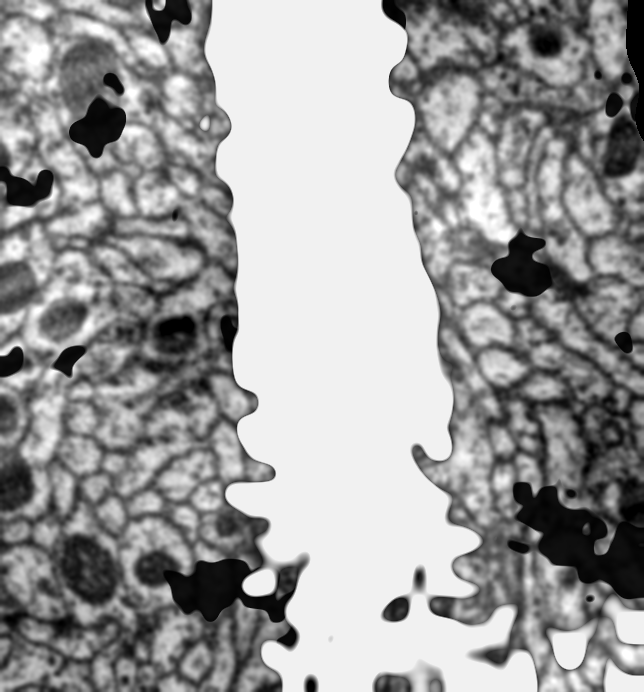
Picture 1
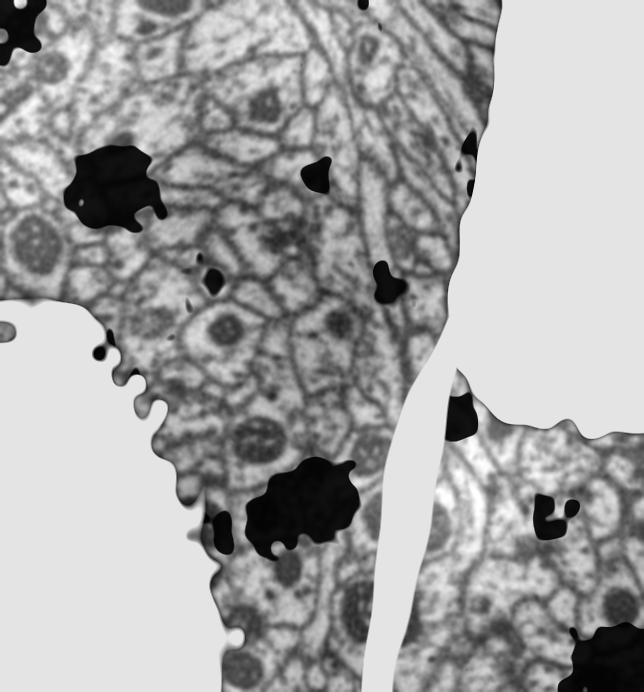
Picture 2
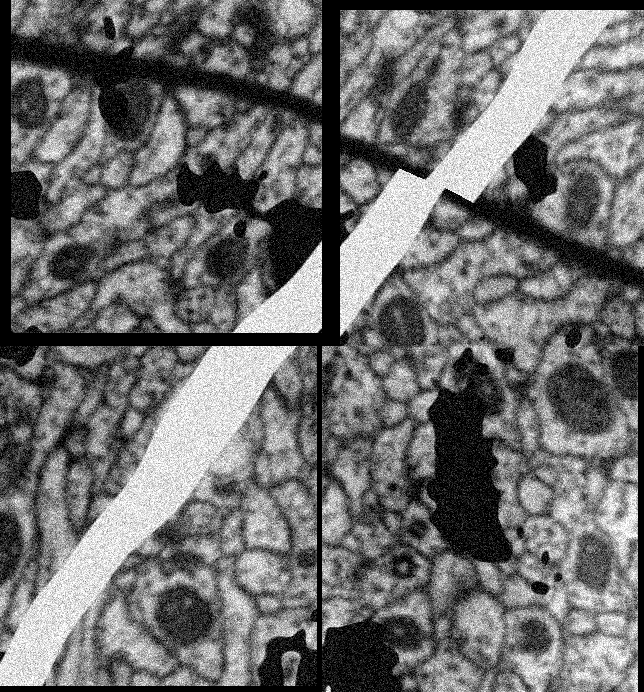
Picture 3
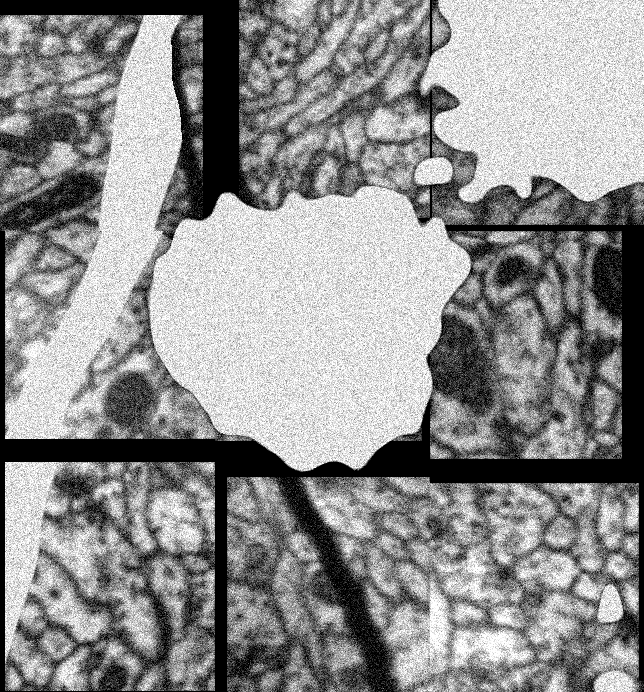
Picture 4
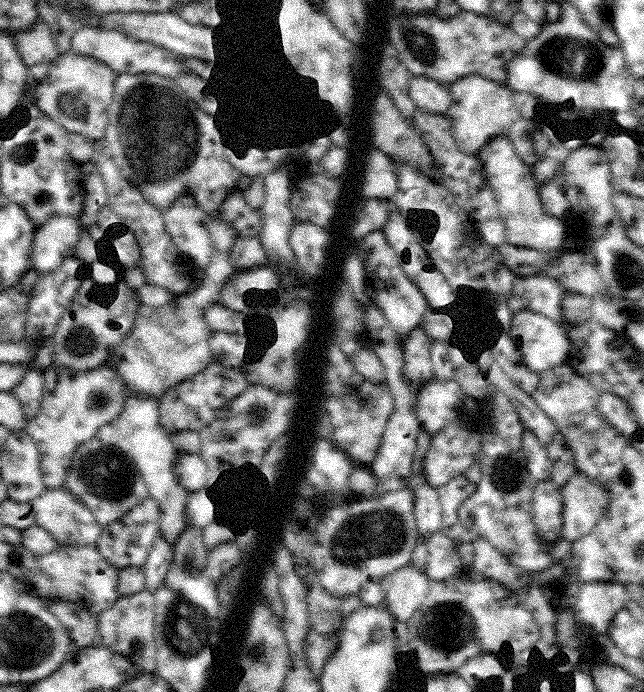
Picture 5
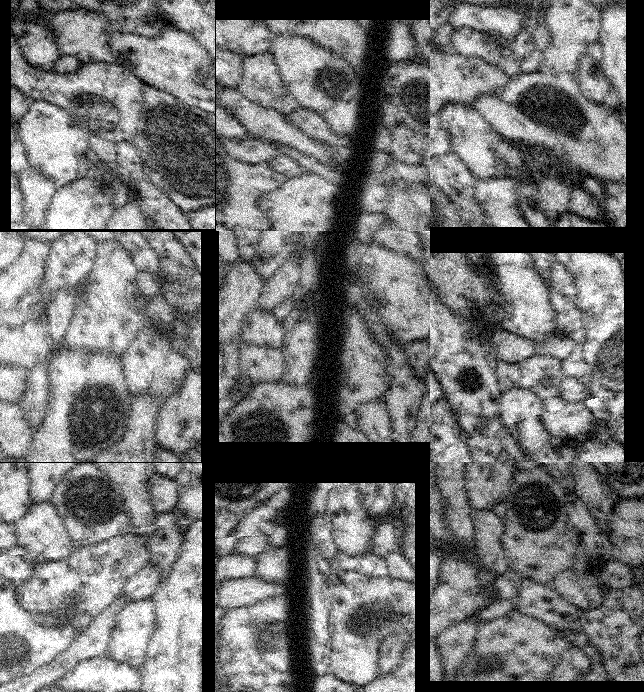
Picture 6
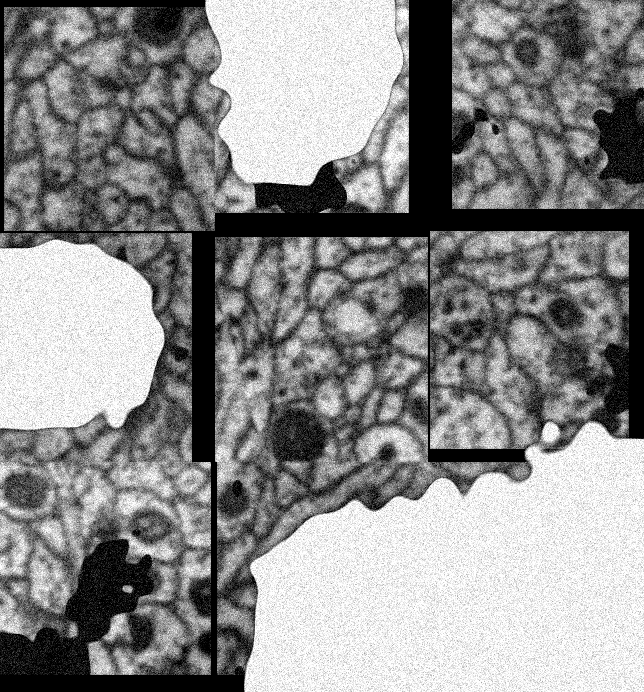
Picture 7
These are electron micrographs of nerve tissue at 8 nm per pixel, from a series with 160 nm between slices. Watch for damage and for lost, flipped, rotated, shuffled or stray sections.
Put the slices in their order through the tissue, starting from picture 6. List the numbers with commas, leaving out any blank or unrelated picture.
6, 5, 1, 3, 4, 7, 2

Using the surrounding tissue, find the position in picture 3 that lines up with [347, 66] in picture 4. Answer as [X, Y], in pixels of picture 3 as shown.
[357, 93]

